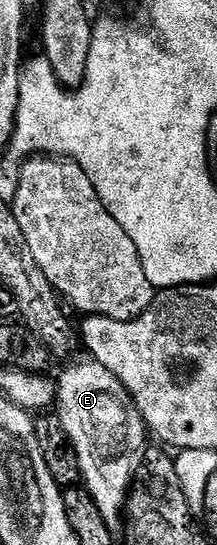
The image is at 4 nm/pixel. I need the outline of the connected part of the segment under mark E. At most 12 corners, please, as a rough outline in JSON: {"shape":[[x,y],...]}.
{"shape":[[68,363],[55,413],[103,520],[122,521],[145,421],[103,364]]}

